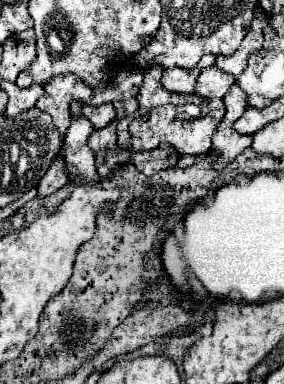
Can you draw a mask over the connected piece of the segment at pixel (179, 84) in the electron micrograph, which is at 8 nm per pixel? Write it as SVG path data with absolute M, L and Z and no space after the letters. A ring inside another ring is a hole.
M204 56L200 60L200 66L192 68L192 70L182 70L182 68L172 68L172 70L164 70L162 74L162 86L168 92L176 92L176 94L192 94L194 86L196 86L196 78L200 76L200 72L208 66L214 66L214 56Z

